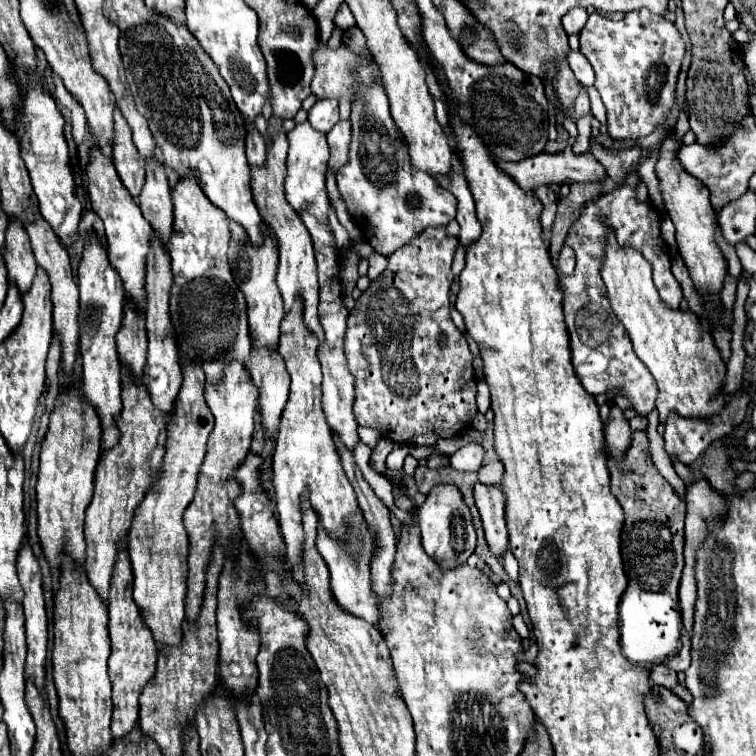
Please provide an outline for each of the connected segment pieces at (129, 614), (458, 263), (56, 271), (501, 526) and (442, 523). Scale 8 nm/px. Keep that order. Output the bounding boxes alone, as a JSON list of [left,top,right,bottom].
[[108,550,158,740],[451,242,465,277],[26,216,78,374],[474,484,508,558],[418,484,476,568]]

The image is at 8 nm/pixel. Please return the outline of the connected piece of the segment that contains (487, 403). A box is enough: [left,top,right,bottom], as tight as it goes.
[476,379,491,414]

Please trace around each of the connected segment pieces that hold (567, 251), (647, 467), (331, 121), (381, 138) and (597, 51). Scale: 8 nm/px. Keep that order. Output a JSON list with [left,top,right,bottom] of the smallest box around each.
[[558,246,574,274],[608,432,686,668],[308,98,340,132],[336,82,458,256],[580,8,686,140]]

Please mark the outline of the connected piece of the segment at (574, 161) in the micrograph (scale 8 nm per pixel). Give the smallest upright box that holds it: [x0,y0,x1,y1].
[496,142,606,192]

